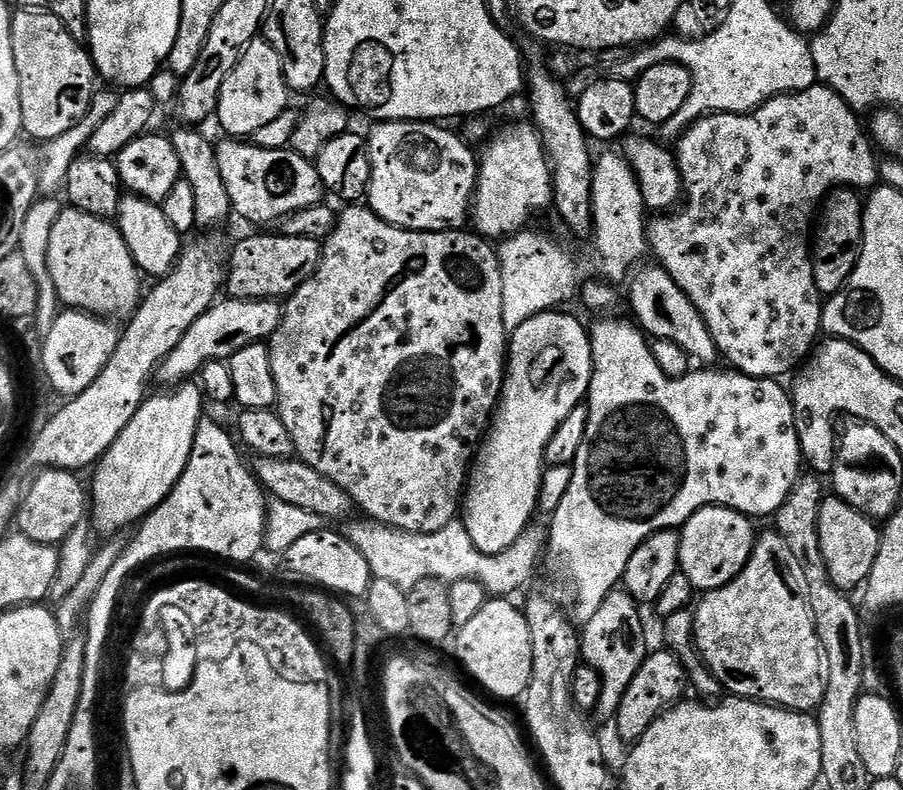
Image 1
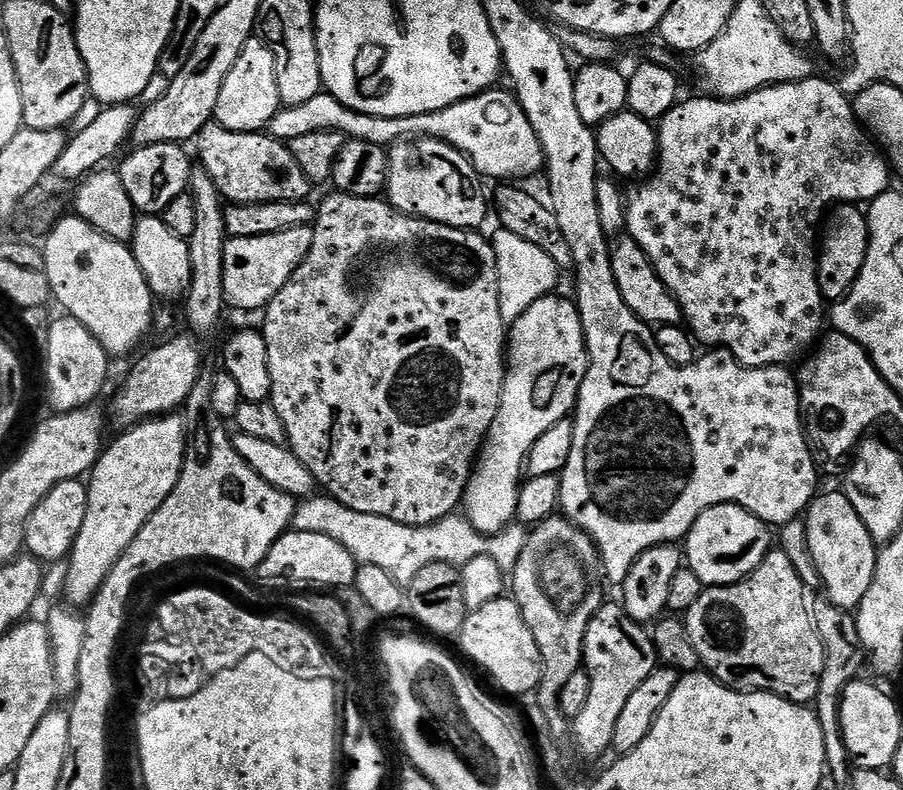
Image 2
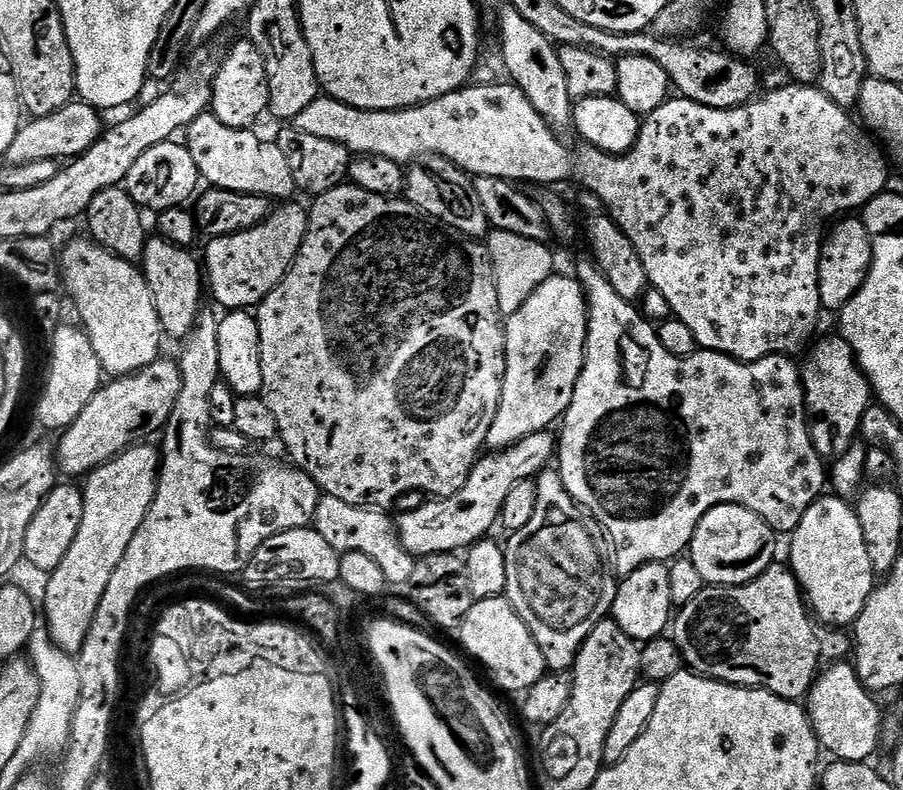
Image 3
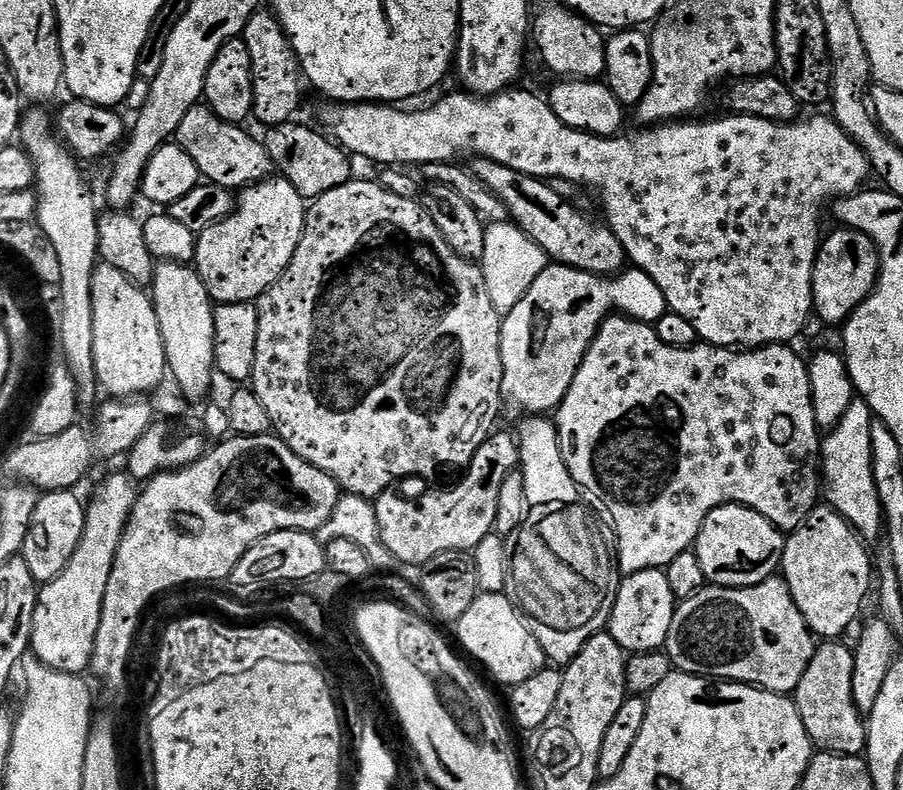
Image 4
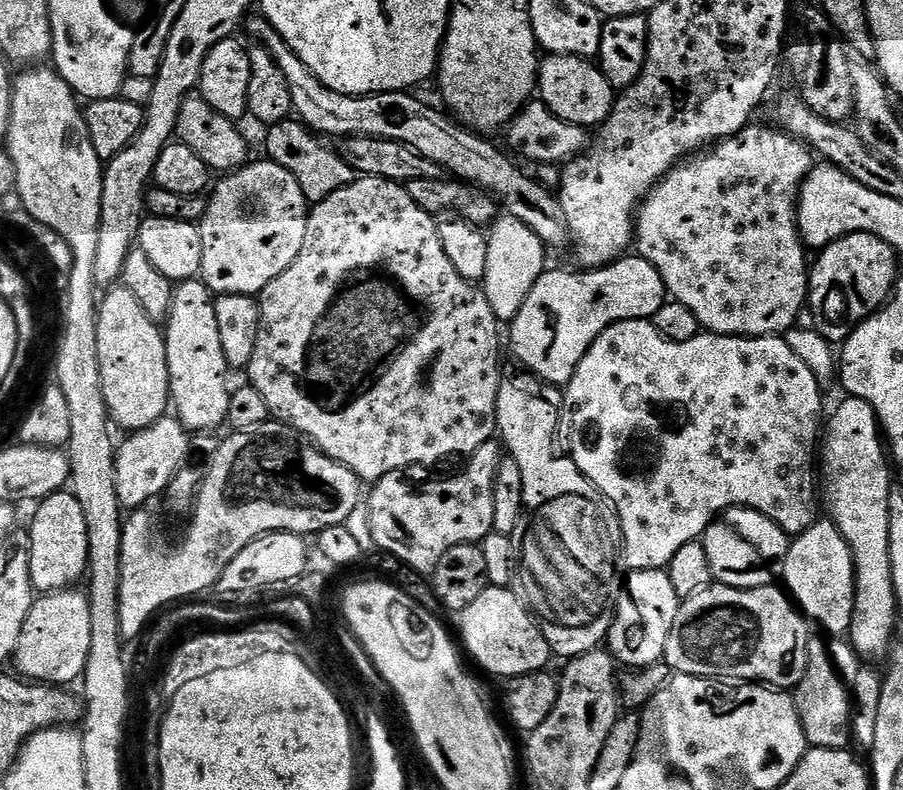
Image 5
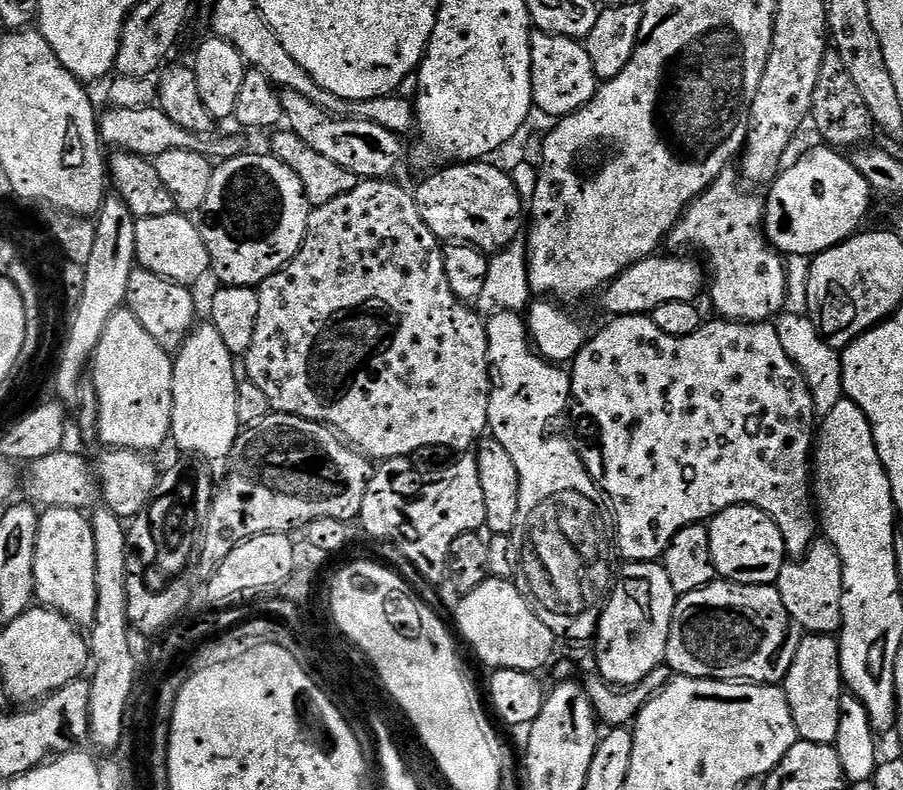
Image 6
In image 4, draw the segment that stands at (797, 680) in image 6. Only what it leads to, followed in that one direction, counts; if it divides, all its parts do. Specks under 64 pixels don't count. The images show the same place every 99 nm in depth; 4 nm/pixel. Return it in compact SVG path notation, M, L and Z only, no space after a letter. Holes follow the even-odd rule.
M824 642L812 655L802 682L794 693L796 709L806 726L806 734L821 752L837 752L843 756L859 756L866 746L865 717L854 702L854 652L844 642Z

